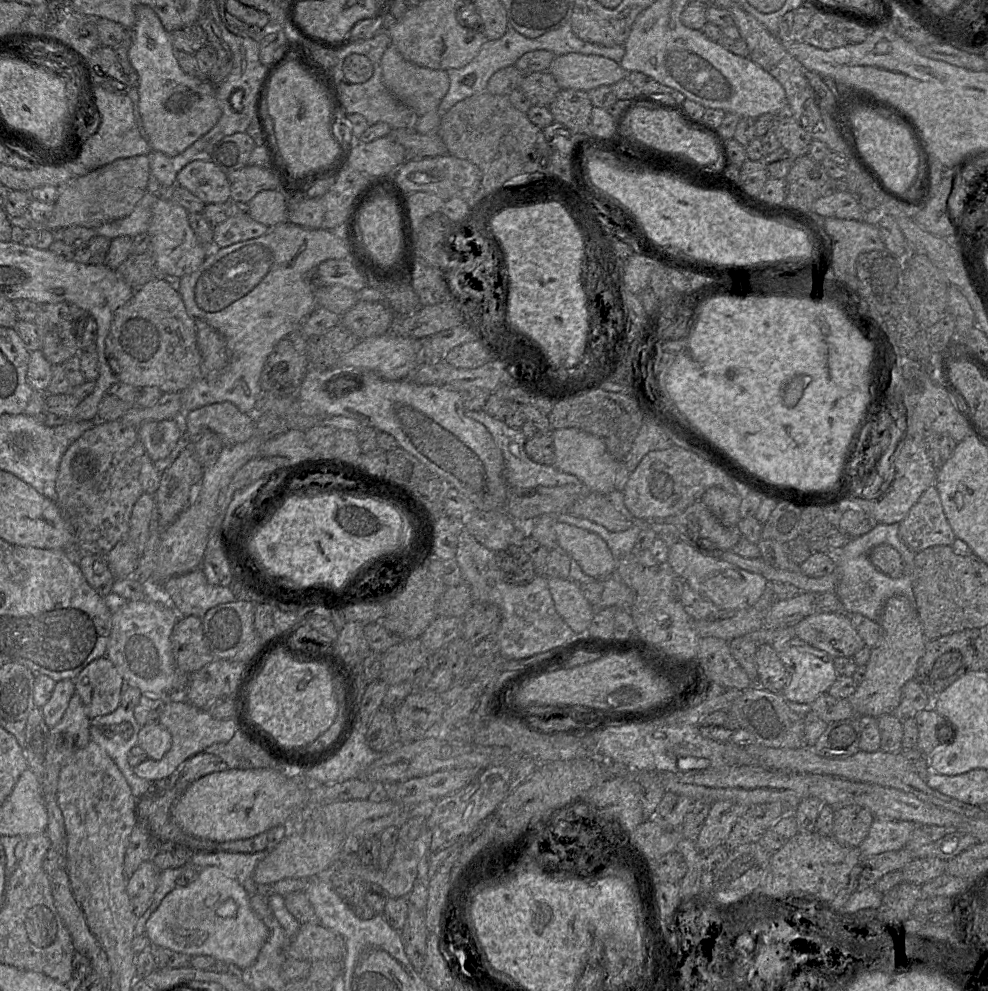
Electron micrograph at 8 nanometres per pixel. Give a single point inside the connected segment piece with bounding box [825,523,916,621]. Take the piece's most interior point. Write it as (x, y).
(862, 589)

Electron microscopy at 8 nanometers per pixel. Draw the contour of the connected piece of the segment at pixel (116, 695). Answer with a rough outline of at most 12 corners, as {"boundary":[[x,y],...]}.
{"boundary":[[106,656],[76,676],[88,718],[120,706],[123,681]]}

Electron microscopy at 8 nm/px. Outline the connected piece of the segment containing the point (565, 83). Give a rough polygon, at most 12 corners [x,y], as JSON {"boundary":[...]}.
{"boundary":[[581,53],[556,56],[560,89],[585,92],[627,77],[620,63]]}

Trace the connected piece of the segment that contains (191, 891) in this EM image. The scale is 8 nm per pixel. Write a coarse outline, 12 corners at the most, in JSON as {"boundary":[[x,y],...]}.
{"boundary":[[208,866],[147,920],[152,947],[243,970],[269,930]]}

